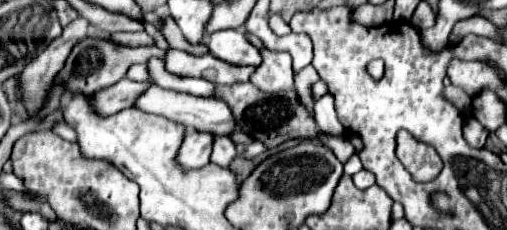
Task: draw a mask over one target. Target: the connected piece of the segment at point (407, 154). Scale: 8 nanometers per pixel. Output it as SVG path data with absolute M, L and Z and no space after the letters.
M406 132L398 134L398 159L417 182L428 182L442 170L442 158L430 144L414 140Z

